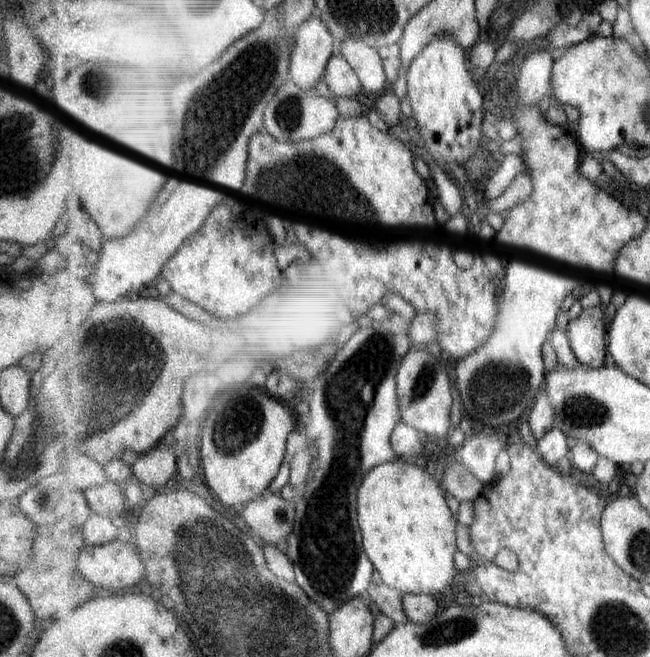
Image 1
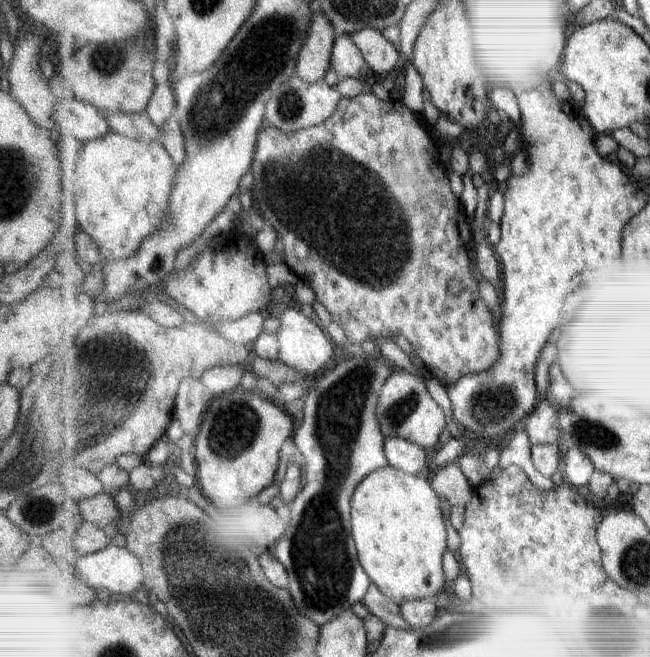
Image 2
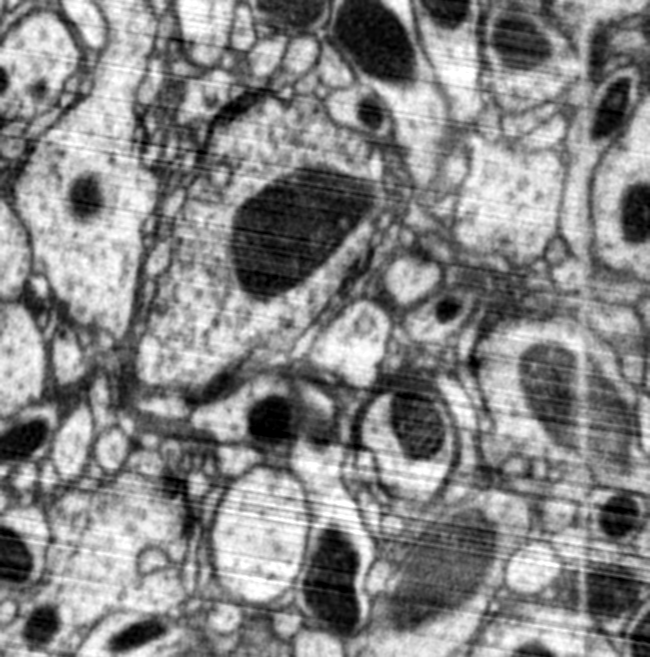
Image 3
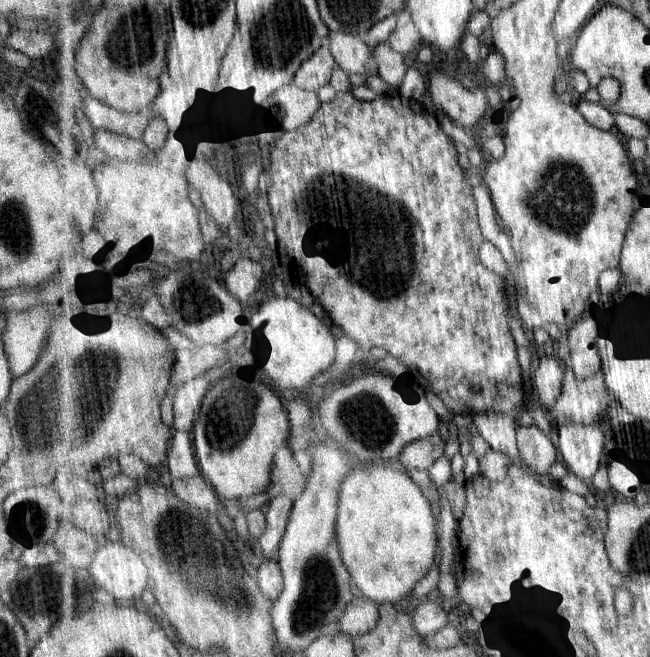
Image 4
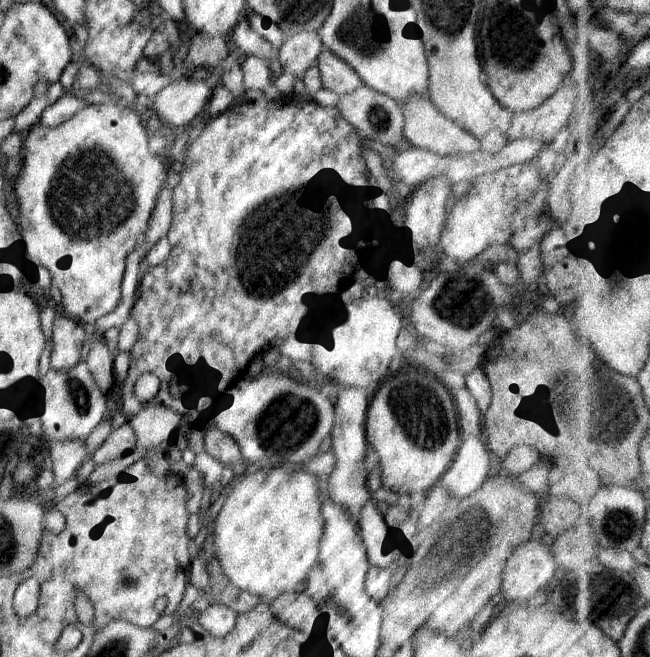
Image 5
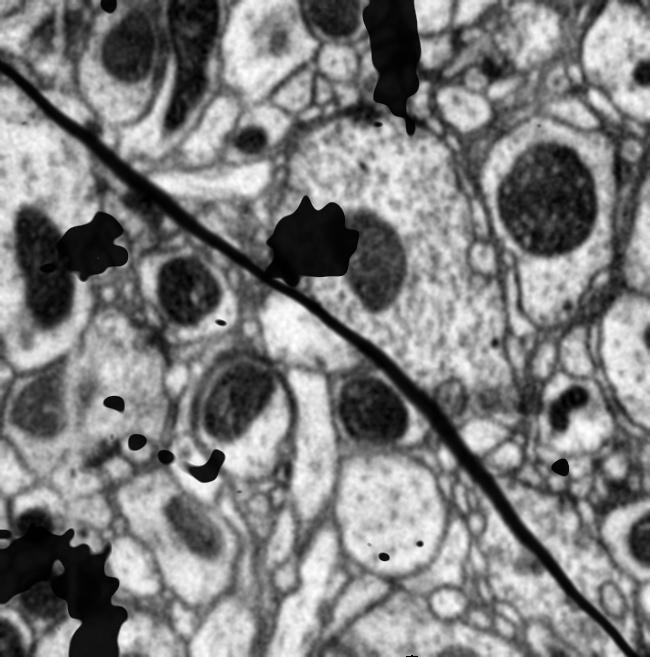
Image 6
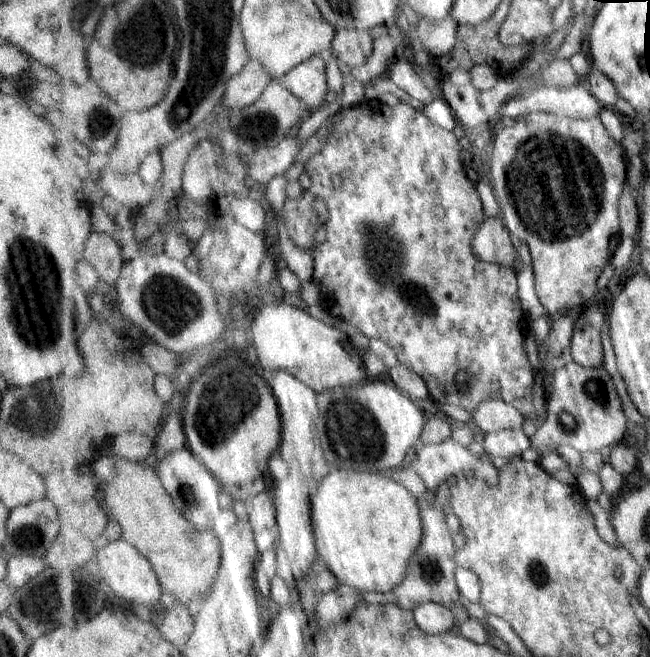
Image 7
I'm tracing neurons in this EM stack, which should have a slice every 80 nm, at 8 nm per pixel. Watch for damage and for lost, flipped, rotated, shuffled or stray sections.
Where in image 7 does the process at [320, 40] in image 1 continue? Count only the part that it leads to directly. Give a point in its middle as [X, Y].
[309, 81]

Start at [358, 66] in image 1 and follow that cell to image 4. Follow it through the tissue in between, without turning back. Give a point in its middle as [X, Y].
[393, 67]

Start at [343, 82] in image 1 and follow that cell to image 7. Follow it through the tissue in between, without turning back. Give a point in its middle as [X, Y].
[354, 47]

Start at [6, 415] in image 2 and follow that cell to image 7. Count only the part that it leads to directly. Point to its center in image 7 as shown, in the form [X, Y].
[11, 481]

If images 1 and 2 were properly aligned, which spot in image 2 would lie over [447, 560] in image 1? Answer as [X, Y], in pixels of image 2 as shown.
[444, 569]

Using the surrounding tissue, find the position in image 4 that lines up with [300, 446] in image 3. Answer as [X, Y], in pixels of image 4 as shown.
[349, 446]

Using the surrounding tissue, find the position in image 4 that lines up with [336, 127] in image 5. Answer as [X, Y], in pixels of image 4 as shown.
[313, 127]

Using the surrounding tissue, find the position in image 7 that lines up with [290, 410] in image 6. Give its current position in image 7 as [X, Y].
[279, 421]

